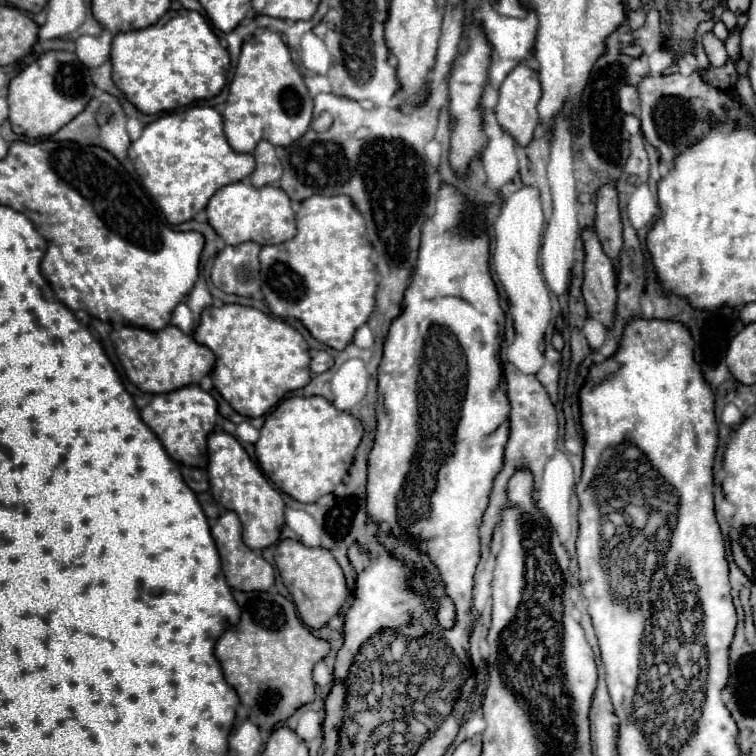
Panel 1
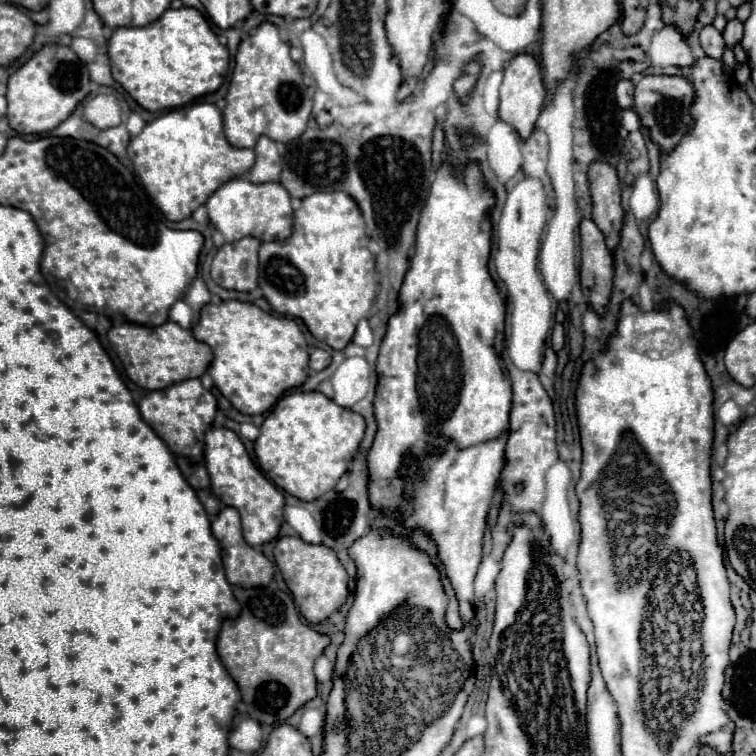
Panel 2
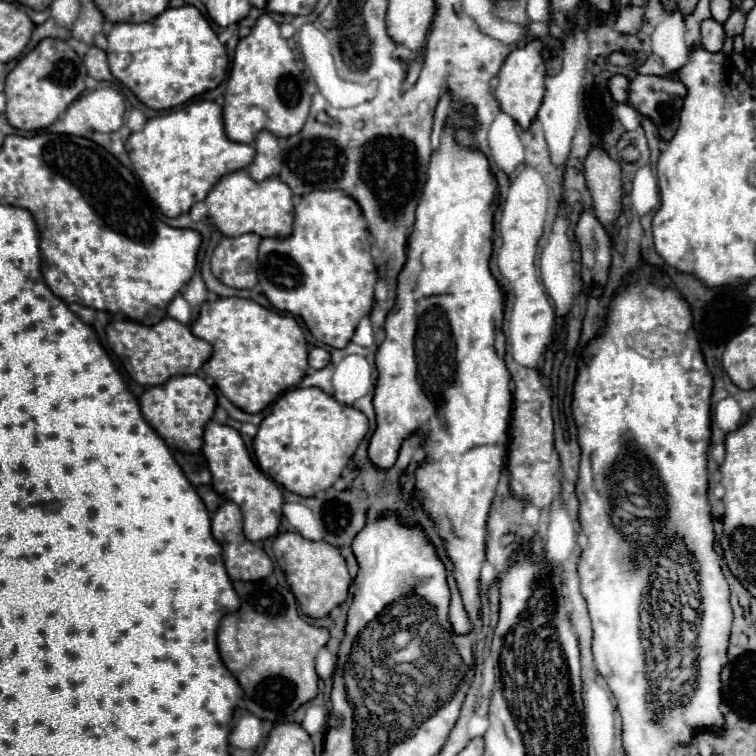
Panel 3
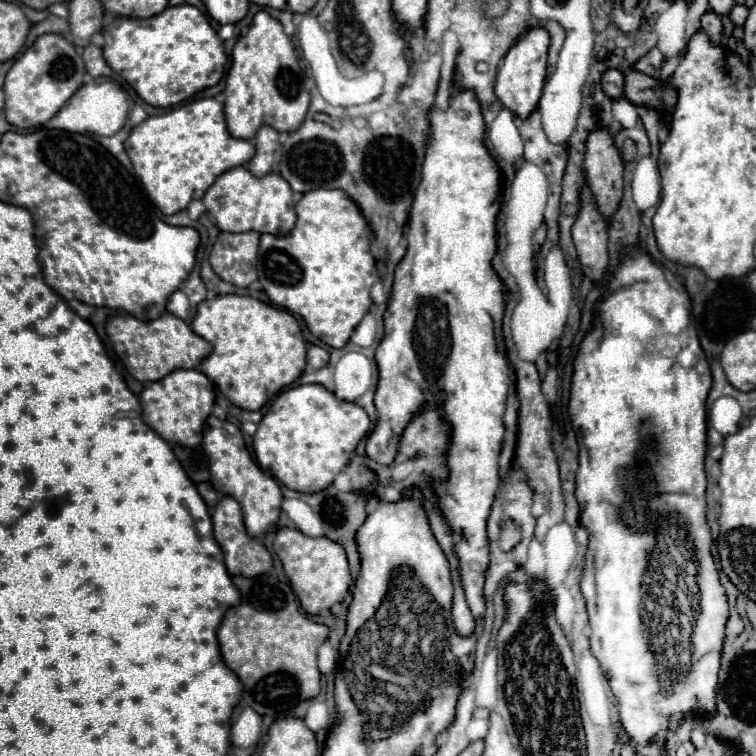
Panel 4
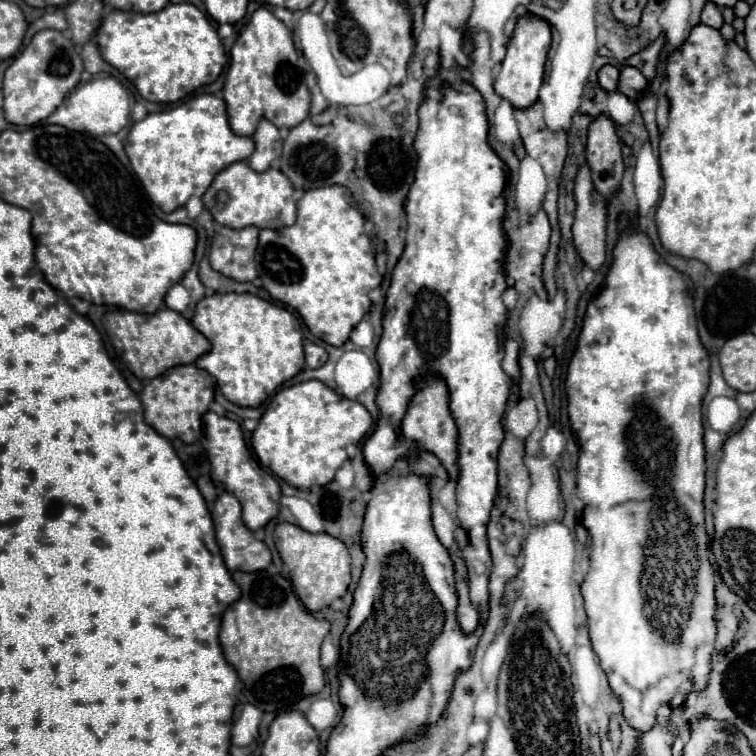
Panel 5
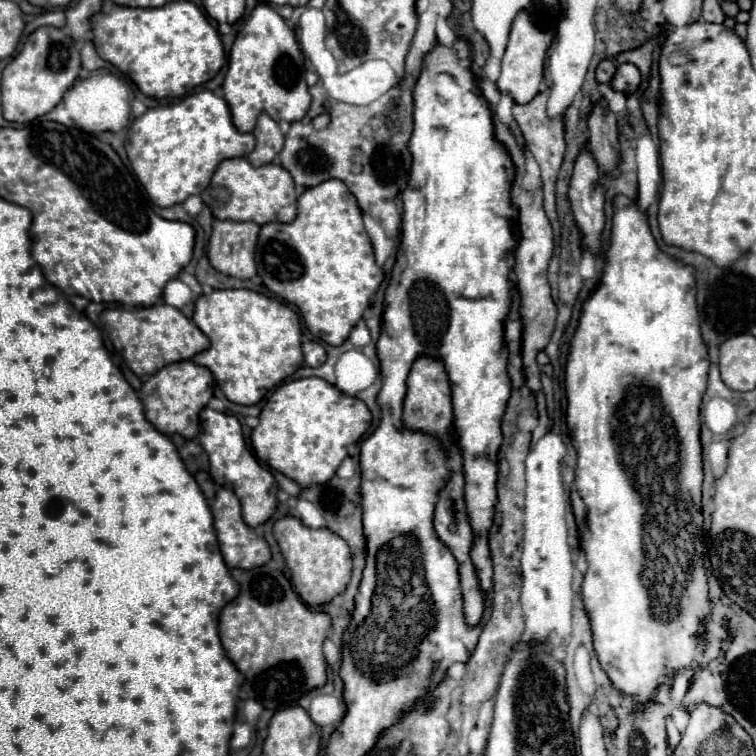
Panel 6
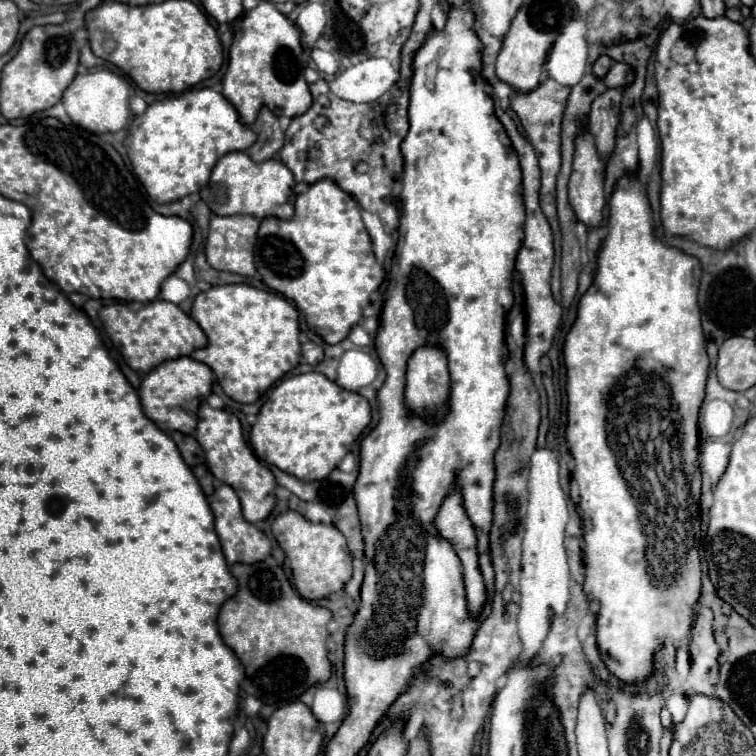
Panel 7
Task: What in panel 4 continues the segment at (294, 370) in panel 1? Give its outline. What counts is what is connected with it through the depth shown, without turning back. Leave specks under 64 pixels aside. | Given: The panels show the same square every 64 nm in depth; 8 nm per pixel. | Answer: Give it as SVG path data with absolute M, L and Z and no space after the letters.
M226 294L202 300L192 330L212 344L212 354L200 362L198 370L214 380L232 404L244 410L260 410L306 368L306 342L298 320L252 296Z

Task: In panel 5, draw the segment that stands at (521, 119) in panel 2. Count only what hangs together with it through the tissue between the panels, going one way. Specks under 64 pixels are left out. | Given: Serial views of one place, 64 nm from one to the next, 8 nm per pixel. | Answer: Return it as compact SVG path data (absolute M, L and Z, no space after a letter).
M524 14L516 20L514 34L510 38L506 56L502 60L502 70L494 82L494 90L512 102L514 108L528 108L538 100L538 90L544 80L544 64L546 64L546 54L550 48L552 32L550 32L550 22L534 16L534 14Z

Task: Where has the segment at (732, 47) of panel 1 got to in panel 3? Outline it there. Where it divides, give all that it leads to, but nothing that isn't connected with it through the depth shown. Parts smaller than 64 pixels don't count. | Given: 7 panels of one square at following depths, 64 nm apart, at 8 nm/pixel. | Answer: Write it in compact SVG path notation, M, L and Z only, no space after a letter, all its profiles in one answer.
M734 8L730 18L726 20L724 24L724 30L728 36L736 36L736 34L742 34L744 30L744 20L746 20L746 14L740 10L740 8Z

